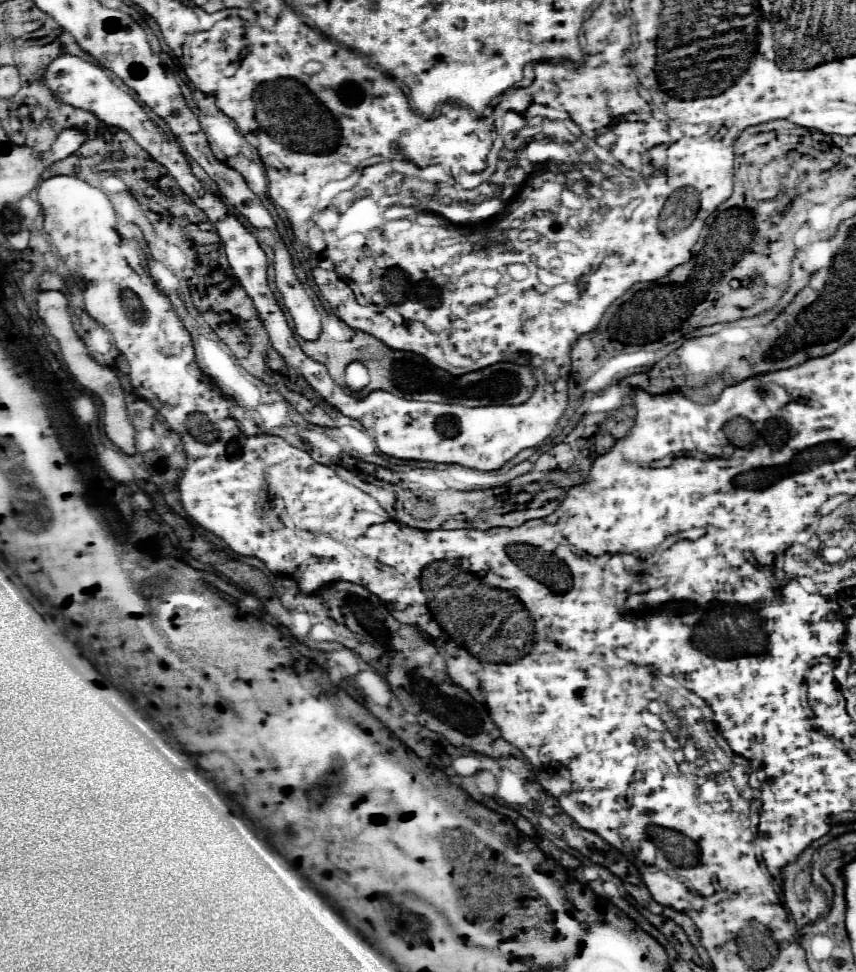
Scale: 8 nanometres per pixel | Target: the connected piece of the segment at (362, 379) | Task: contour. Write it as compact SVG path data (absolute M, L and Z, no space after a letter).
M350 363L346 369L346 385L353 391L361 391L369 383L369 375L363 363Z

